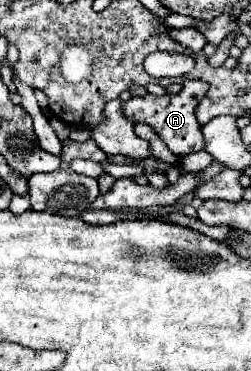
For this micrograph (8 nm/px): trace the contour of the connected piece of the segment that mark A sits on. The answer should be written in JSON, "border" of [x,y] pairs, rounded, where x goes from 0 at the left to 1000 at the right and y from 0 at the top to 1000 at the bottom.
{"border":[[[741,216],[725,226],[725,243],[709,253],[653,253],[653,259],[526,259],[510,275],[486,280],[486,307],[526,334],[590,334],[637,377],[677,399],[677,410],[709,426],[733,426],[741,415],[773,404],[813,404],[813,367],[797,356],[797,334],[781,323],[781,286],[797,280],[805,259],[821,259],[829,226],[805,216]]]}

